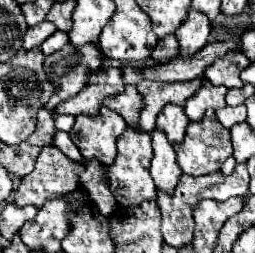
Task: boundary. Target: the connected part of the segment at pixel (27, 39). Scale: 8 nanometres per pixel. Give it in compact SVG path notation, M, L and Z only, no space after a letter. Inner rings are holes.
M48 20L36 24L36 26L30 26L26 36L24 36L24 50L32 50L32 48L38 48L48 36L52 36L56 32L56 26Z

